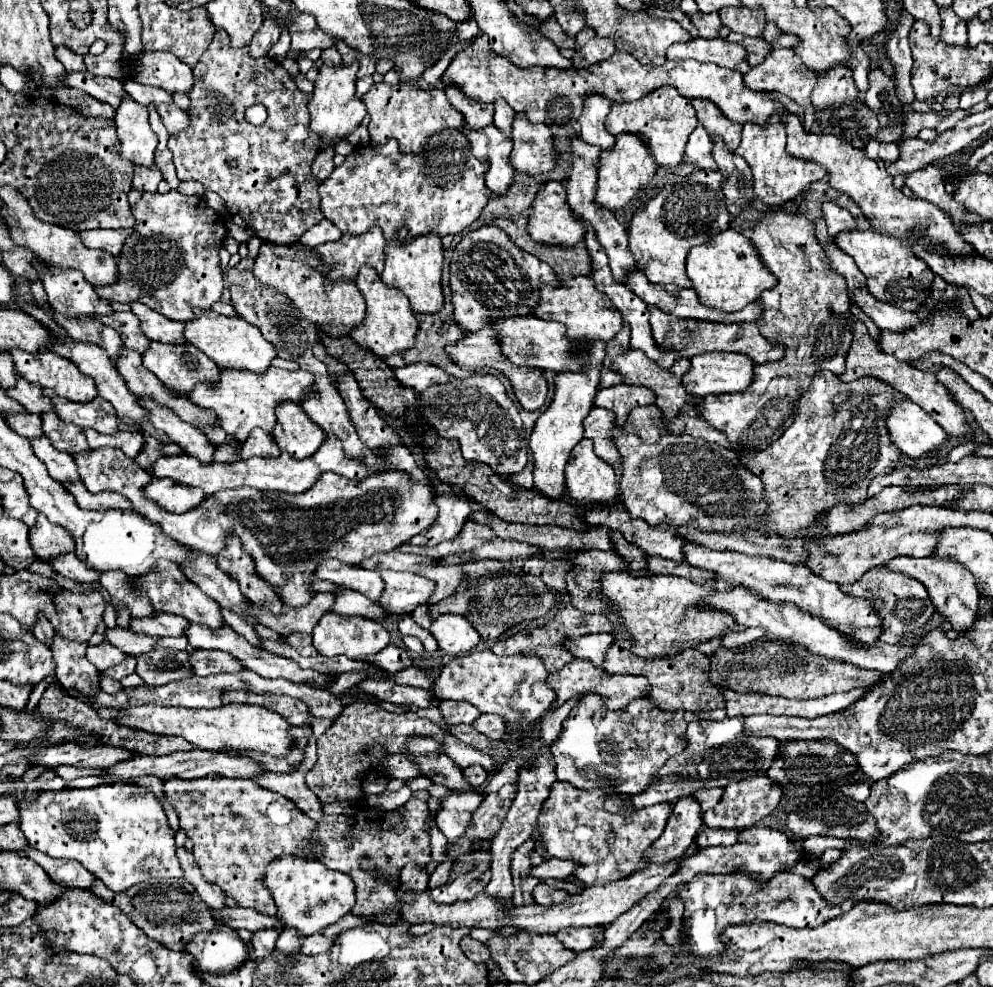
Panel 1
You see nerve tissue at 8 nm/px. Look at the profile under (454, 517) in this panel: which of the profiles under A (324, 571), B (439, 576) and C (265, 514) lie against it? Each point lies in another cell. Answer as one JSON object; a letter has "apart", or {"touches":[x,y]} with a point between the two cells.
{"A":"apart","B":"apart","C":{"touches":[432,522]}}

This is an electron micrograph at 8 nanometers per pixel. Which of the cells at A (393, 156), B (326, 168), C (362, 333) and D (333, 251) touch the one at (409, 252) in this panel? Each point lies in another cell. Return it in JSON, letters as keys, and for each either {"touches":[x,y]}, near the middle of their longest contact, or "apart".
{"A":{"touches":[412,237]},"B":"apart","C":{"touches":[399,291]},"D":{"touches":[385,258]}}

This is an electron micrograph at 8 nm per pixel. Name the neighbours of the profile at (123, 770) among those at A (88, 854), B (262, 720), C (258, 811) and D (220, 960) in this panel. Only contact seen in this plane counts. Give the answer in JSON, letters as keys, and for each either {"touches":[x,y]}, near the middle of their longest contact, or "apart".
{"A":{"touches":[119,778]},"B":{"touches":[208,749]},"C":{"touches":[208,775]},"D":"apart"}

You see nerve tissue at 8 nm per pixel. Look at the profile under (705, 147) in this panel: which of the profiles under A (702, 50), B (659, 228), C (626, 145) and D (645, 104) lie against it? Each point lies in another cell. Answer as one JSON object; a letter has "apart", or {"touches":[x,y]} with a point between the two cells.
{"A":"apart","B":{"touches":[707,169]},"C":"apart","D":{"touches":[687,140]}}

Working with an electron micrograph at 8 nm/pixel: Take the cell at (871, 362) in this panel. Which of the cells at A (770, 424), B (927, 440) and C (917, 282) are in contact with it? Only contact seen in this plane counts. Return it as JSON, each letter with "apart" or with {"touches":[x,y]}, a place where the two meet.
{"A":{"touches":[849,347]},"B":{"touches":[927,413]},"C":"apart"}

